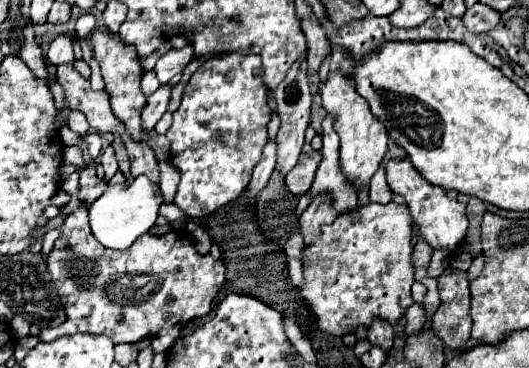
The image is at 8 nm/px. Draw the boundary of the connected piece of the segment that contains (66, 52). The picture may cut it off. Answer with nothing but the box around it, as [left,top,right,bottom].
[44,36,74,66]

